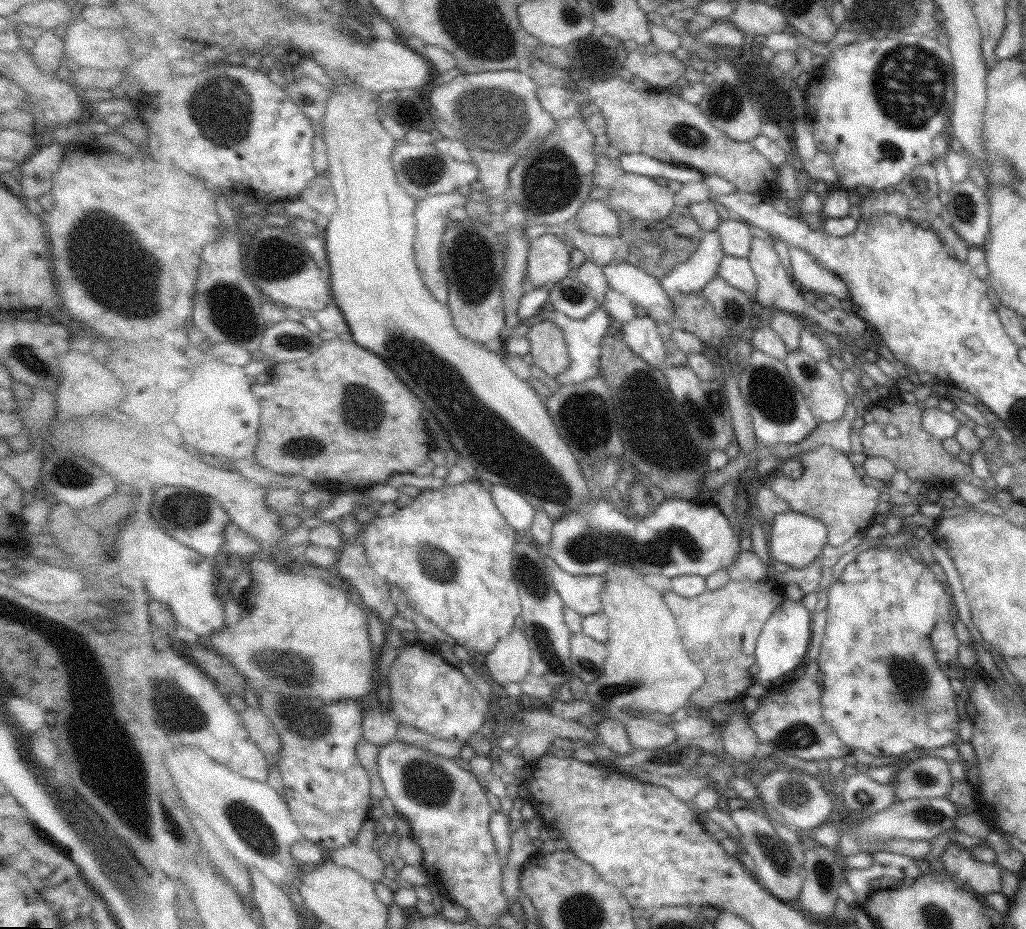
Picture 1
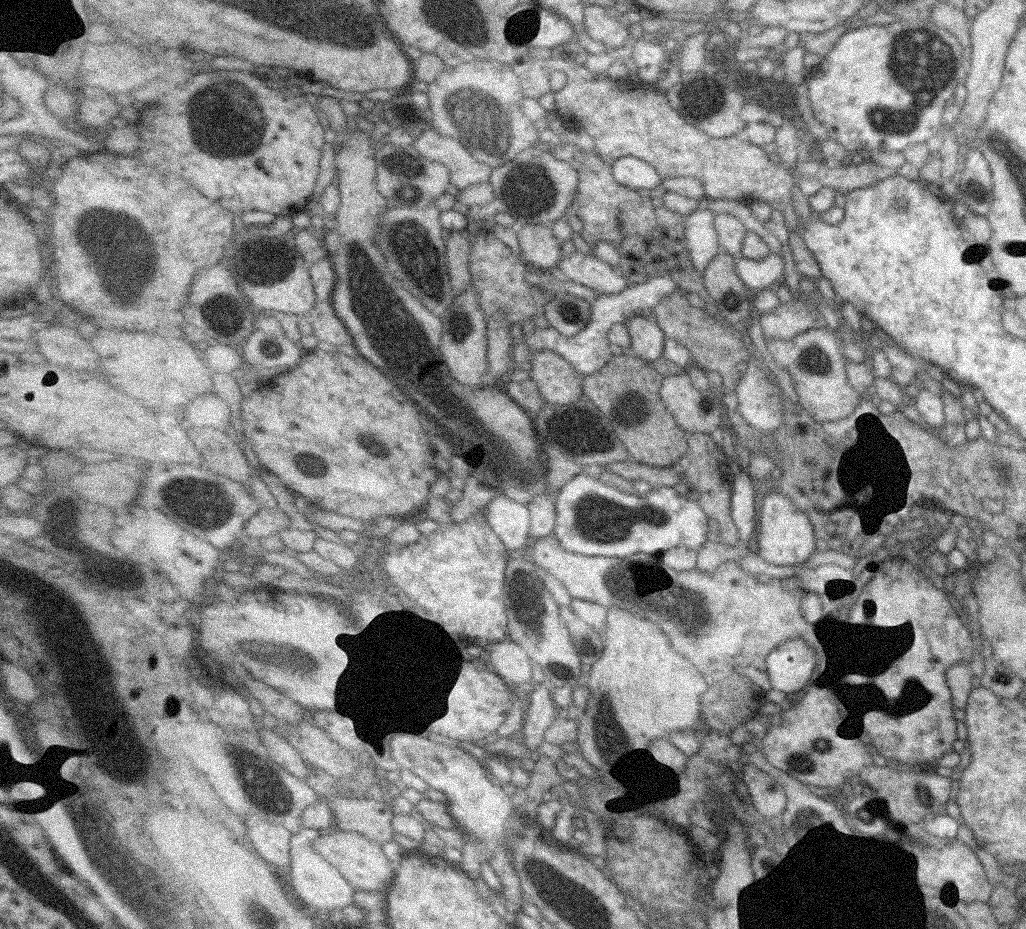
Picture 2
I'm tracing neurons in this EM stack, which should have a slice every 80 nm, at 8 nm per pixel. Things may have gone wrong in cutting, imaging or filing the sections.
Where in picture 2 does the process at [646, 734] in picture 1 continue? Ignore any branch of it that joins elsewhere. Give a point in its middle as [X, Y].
[668, 759]

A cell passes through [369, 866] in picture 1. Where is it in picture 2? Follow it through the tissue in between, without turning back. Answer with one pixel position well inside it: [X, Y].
[375, 820]

